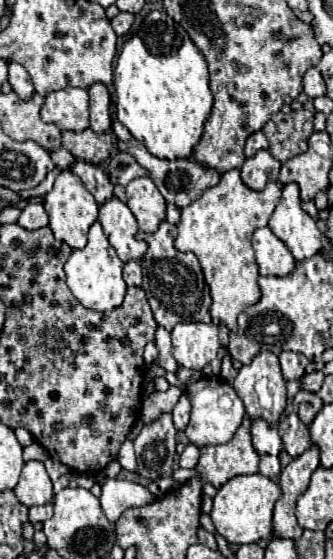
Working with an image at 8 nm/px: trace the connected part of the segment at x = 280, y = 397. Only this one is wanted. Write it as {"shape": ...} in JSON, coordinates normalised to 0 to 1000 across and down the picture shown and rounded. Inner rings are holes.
{"shape":[[[787,626],[763,644],[757,651],[745,655],[727,655],[715,662],[715,673],[703,676],[697,683],[709,705],[721,708],[721,716],[733,719],[739,726],[739,737],[757,751],[799,751],[811,762],[823,762],[853,730],[859,730],[859,683],[847,676],[847,665],[841,665],[841,648],[835,648],[835,637],[823,637],[817,630],[805,626]]]}

